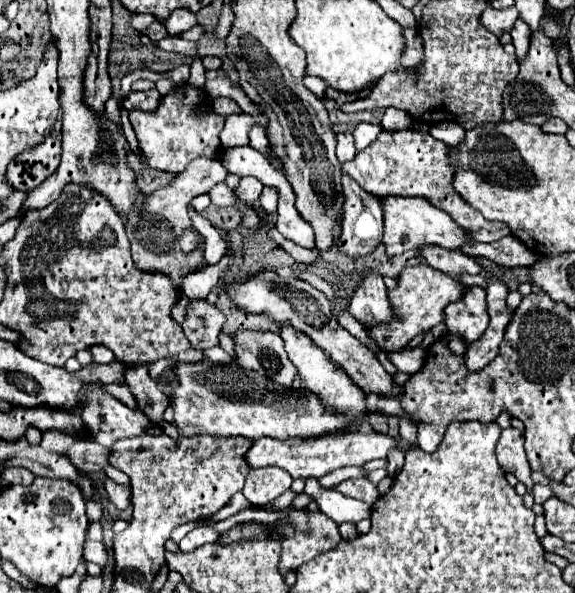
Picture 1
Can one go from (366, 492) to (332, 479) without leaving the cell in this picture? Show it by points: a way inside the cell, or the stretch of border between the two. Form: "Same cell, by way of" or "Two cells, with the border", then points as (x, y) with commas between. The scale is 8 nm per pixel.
Two cells, with the border (333, 489), (342, 481), (367, 476)

